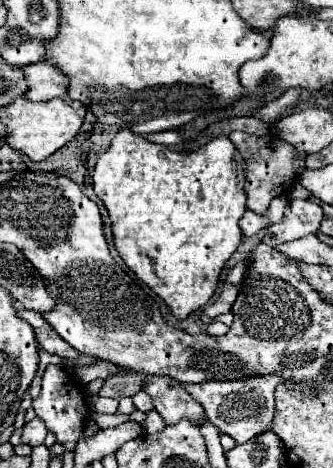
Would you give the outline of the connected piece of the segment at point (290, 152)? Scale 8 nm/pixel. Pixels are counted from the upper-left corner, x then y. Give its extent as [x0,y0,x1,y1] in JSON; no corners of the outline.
[228,131,304,215]

